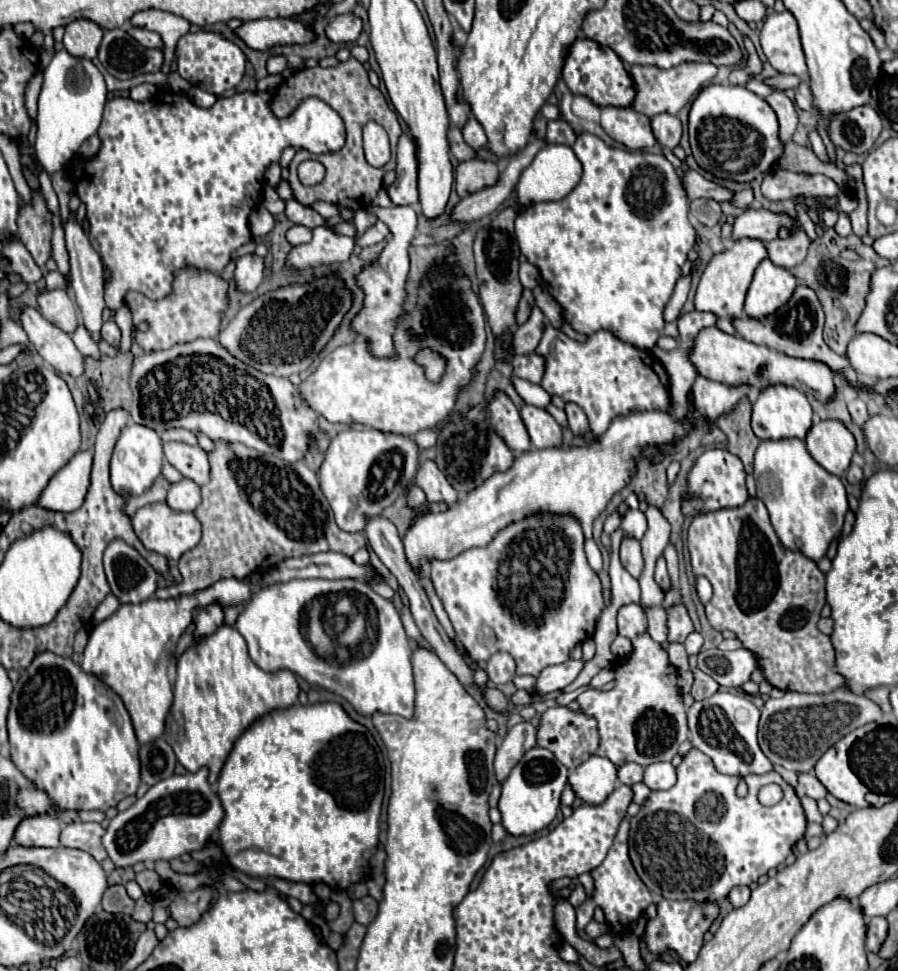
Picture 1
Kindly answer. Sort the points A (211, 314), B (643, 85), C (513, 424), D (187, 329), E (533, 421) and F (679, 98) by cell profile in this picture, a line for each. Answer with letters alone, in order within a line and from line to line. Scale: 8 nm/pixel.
A D
B F
C
E

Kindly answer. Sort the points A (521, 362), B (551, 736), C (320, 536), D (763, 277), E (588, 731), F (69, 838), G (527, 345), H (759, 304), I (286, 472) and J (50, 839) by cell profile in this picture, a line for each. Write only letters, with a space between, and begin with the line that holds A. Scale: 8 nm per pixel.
A
B E
C I
D H
F
G
J

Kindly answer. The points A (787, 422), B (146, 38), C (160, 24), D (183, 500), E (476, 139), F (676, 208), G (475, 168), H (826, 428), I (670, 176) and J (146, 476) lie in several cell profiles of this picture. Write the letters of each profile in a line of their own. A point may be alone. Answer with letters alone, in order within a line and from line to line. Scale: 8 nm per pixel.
A
B
C
D
E
F I
G
H
J

